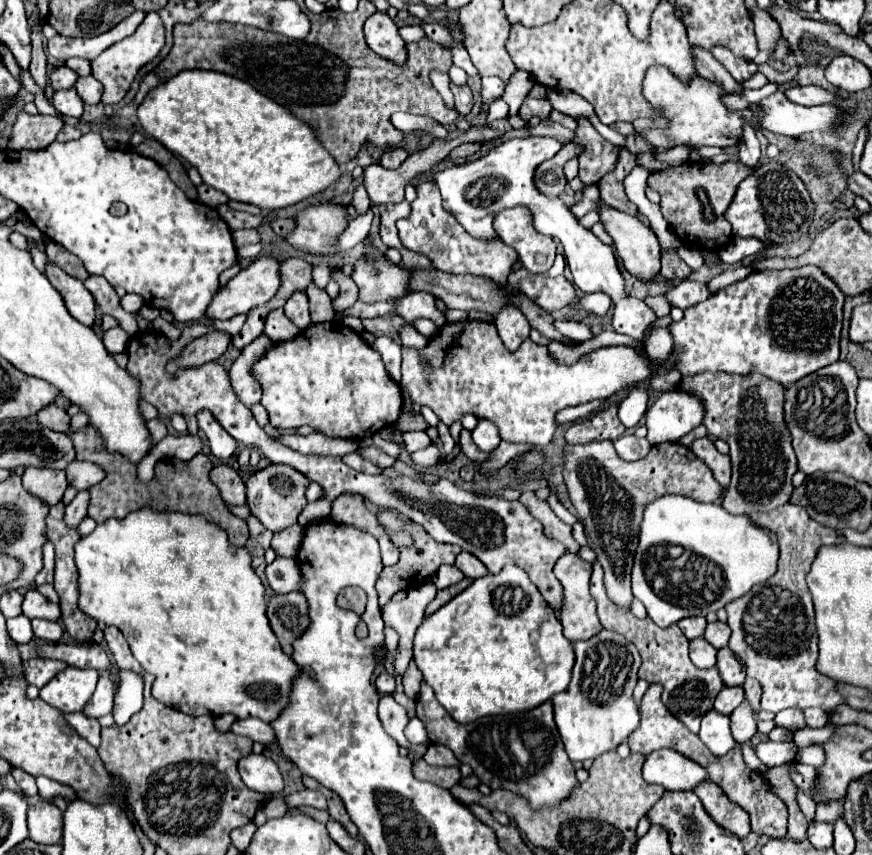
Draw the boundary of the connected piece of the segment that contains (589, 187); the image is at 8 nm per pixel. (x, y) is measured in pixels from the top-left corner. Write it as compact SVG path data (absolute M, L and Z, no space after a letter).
M586 184L584 186L584 192L582 192L582 198L578 204L572 206L572 212L574 216L582 218L584 214L596 210L600 206L600 194L598 194L598 186L596 184Z

